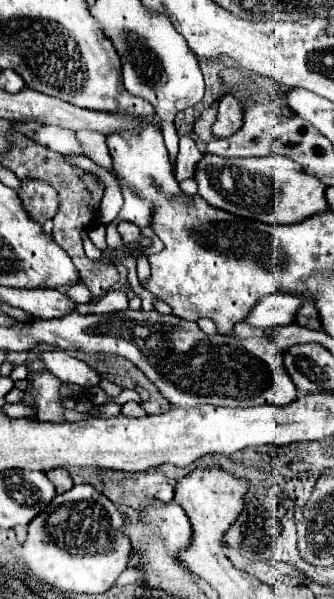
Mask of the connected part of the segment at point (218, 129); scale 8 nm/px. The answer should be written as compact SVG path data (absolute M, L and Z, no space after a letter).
M226 93L218 103L216 123L212 125L214 137L234 135L242 125L242 117L244 117L244 109L240 105L240 99L234 93Z

